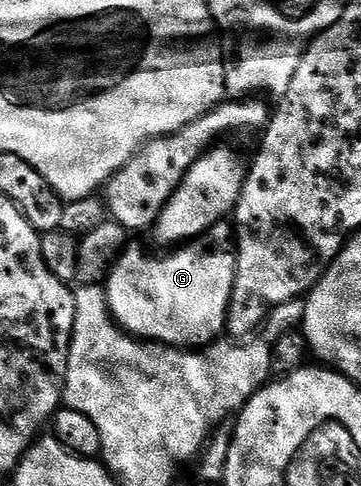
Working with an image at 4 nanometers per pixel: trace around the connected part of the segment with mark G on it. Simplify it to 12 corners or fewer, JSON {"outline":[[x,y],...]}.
{"outline":[[132,248],[107,275],[125,334],[204,348],[226,333],[237,256]]}

